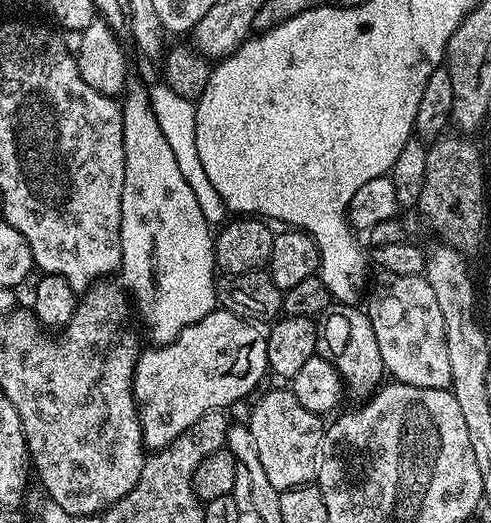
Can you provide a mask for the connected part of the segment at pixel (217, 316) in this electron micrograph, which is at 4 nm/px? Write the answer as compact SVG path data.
M215 310L199 322L187 326L171 342L149 346L137 357L135 374L133 375L133 400L137 403L137 421L141 423L141 437L146 449L160 450L166 448L179 434L183 434L203 414L218 410L229 410L248 392L257 388L257 383L269 372L267 362L266 333L260 332L258 325L252 320L244 320L224 310Z

